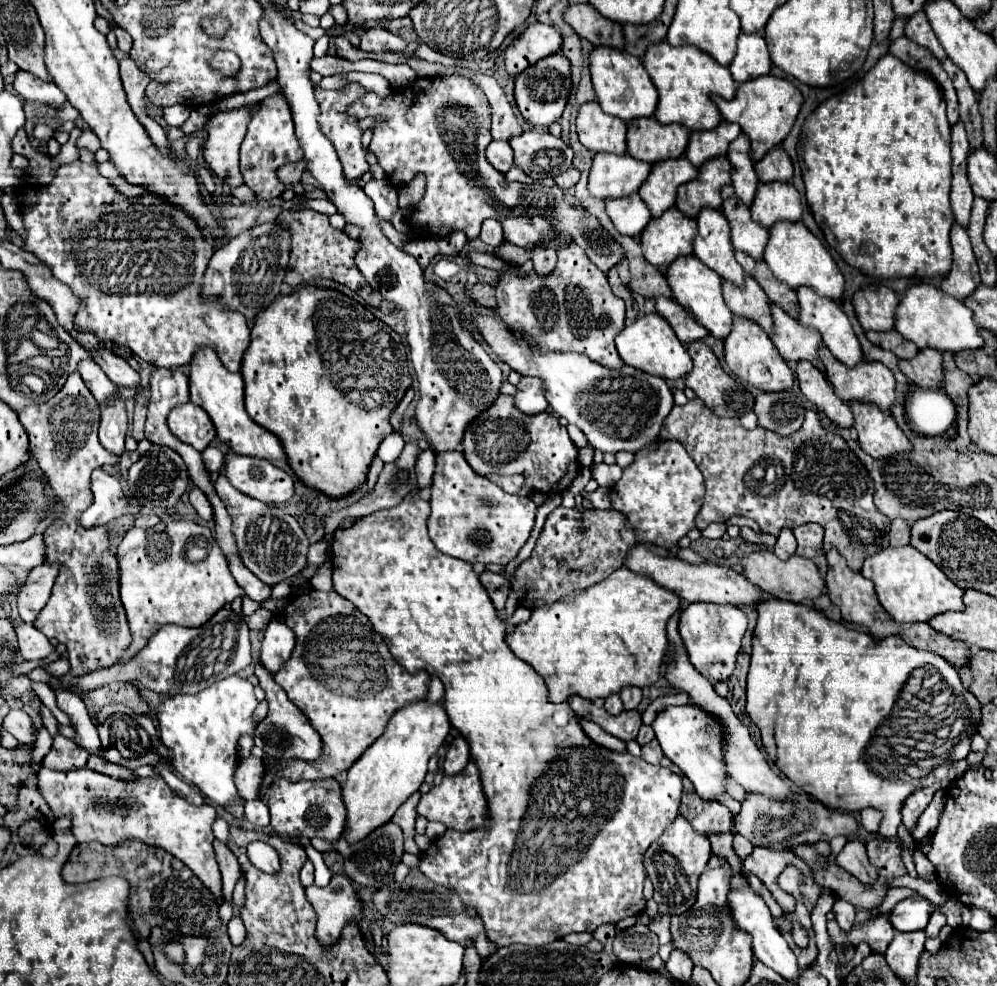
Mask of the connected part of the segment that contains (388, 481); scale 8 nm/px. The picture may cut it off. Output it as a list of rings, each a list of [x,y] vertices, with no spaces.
[[[408,442],[402,450],[402,454],[398,456],[398,460],[390,462],[390,464],[384,464],[384,470],[380,472],[378,476],[378,482],[376,482],[376,488],[372,494],[366,494],[358,504],[352,504],[350,508],[344,508],[336,514],[330,514],[324,518],[324,526],[326,526],[326,534],[332,534],[336,530],[336,526],[348,518],[348,516],[354,516],[354,518],[360,518],[360,516],[368,516],[368,514],[374,514],[376,510],[382,510],[382,508],[392,508],[392,506],[398,506],[406,494],[410,494],[414,488],[416,488],[416,472],[414,472],[414,466],[416,466],[416,460],[418,460],[418,454],[420,454],[420,448],[416,442]]]

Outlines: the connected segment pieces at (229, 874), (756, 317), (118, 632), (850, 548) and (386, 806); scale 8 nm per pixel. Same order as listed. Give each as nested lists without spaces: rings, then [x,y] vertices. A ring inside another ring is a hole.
[[[214,840],[213,849],[216,852],[216,860],[218,860],[218,866],[220,866],[220,872],[222,872],[222,882],[224,882],[224,898],[230,902],[233,908],[233,915],[238,913],[237,907],[233,902],[232,895],[234,890],[234,884],[240,876],[240,864],[236,860],[236,856],[228,850],[228,846],[220,840]]]
[[[746,274],[746,284],[742,290],[734,286],[732,282],[722,282],[722,292],[724,292],[724,300],[728,308],[732,310],[732,314],[754,320],[758,326],[762,326],[766,334],[772,332],[774,322],[770,314],[768,296],[752,276]]]
[[[78,372],[68,376],[64,388],[54,398],[20,410],[18,418],[28,432],[30,454],[38,460],[40,470],[52,488],[52,512],[56,518],[42,536],[46,542],[46,562],[60,566],[52,596],[34,620],[34,628],[48,638],[56,638],[66,644],[70,672],[60,680],[66,690],[72,690],[76,682],[70,680],[114,666],[130,646],[130,628],[118,592],[118,562],[110,552],[108,528],[82,528],[78,522],[82,510],[94,502],[90,492],[92,470],[104,464],[116,466],[120,458],[104,450],[98,440],[98,402],[84,386]]]
[[[696,398],[696,400],[688,402],[688,404],[684,404],[684,406],[674,406],[674,408],[672,408],[672,412],[668,414],[668,418],[666,418],[664,424],[662,424],[660,438],[662,438],[662,440],[666,440],[666,438],[678,440],[678,442],[686,448],[686,452],[690,454],[690,458],[696,462],[696,466],[700,468],[700,472],[702,472],[702,476],[704,476],[706,496],[704,496],[702,508],[700,508],[700,512],[698,512],[698,516],[696,516],[696,528],[698,528],[698,530],[706,528],[706,526],[712,524],[712,522],[726,522],[726,520],[732,518],[732,516],[752,518],[752,520],[758,522],[758,526],[762,528],[762,532],[768,532],[768,534],[774,534],[774,536],[778,536],[782,528],[790,528],[790,530],[792,530],[792,528],[796,528],[796,526],[802,526],[804,522],[816,522],[816,524],[820,524],[820,526],[824,528],[824,552],[836,548],[836,550],[846,558],[848,568],[854,570],[854,572],[860,572],[862,562],[864,562],[868,556],[872,556],[874,552],[884,550],[884,548],[888,546],[890,518],[886,518],[882,512],[878,512],[878,508],[876,508],[874,502],[872,502],[872,498],[874,498],[874,484],[870,482],[868,470],[866,470],[864,464],[856,458],[856,454],[854,454],[852,450],[848,450],[848,444],[846,444],[846,440],[844,440],[842,436],[824,430],[822,422],[820,422],[820,416],[818,416],[818,412],[814,412],[814,410],[808,410],[808,412],[806,412],[804,426],[802,426],[798,432],[794,432],[794,434],[788,436],[788,438],[782,438],[782,436],[778,436],[778,434],[774,434],[774,432],[770,432],[770,430],[764,430],[764,428],[746,430],[746,428],[742,428],[742,424],[740,424],[738,418],[718,418],[712,410],[708,410],[708,408],[704,406],[704,402],[702,402],[700,398]]]
[[[426,700],[414,702],[386,726],[386,732],[348,768],[346,782],[342,784],[342,802],[346,806],[346,840],[360,842],[370,830],[384,826],[392,820],[394,812],[420,788],[426,776],[426,764],[438,752],[450,730],[448,716],[442,704],[430,706]]]

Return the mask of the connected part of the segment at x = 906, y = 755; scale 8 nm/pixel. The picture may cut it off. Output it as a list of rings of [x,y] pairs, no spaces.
[[[766,598],[764,602],[756,602],[758,608],[758,626],[754,630],[752,638],[752,660],[750,660],[750,672],[748,672],[748,704],[746,712],[752,718],[752,722],[760,728],[762,743],[766,752],[770,755],[770,748],[776,748],[776,754],[772,754],[774,764],[786,774],[788,780],[792,780],[796,786],[800,786],[806,794],[820,800],[824,806],[834,810],[862,810],[862,808],[876,808],[882,812],[884,820],[880,824],[880,834],[886,838],[892,838],[896,834],[896,828],[900,824],[900,808],[902,802],[922,786],[930,786],[932,782],[944,782],[950,784],[948,770],[954,766],[954,762],[962,760],[970,752],[970,738],[976,732],[976,726],[980,722],[980,704],[978,700],[962,686],[958,672],[938,654],[916,650],[908,646],[900,636],[888,636],[880,644],[872,640],[870,634],[858,632],[854,628],[848,628],[840,622],[828,620],[822,612],[808,608],[806,604],[792,604],[788,600],[780,598]]]

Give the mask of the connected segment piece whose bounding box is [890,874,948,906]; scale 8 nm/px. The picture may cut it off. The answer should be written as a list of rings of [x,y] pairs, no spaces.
[[[904,874],[902,878],[896,878],[894,882],[890,882],[890,886],[892,888],[910,888],[910,890],[918,892],[920,896],[928,898],[930,902],[934,902],[936,906],[942,906],[948,900],[948,896],[944,894],[944,890],[938,882],[926,882],[926,880],[920,880],[920,878],[912,878],[910,874]]]

